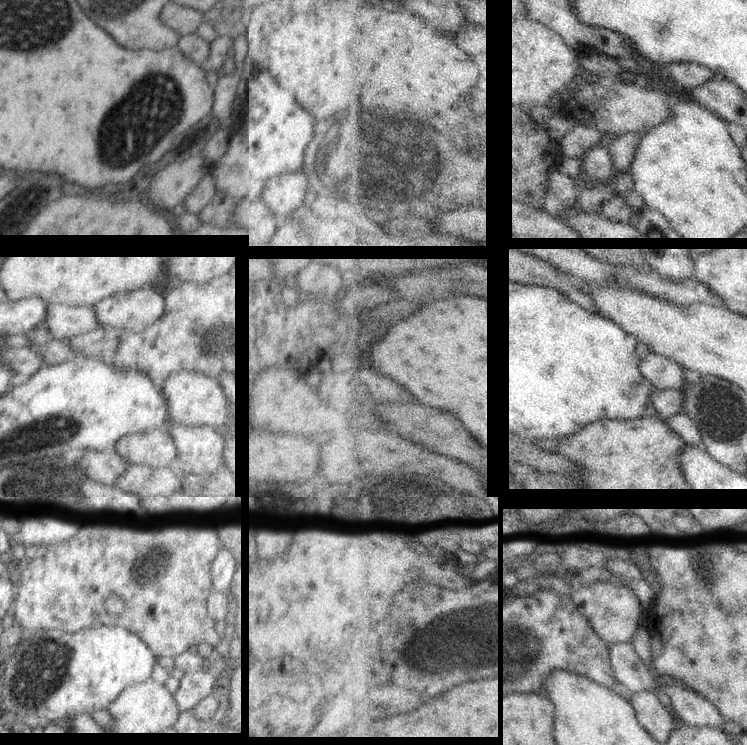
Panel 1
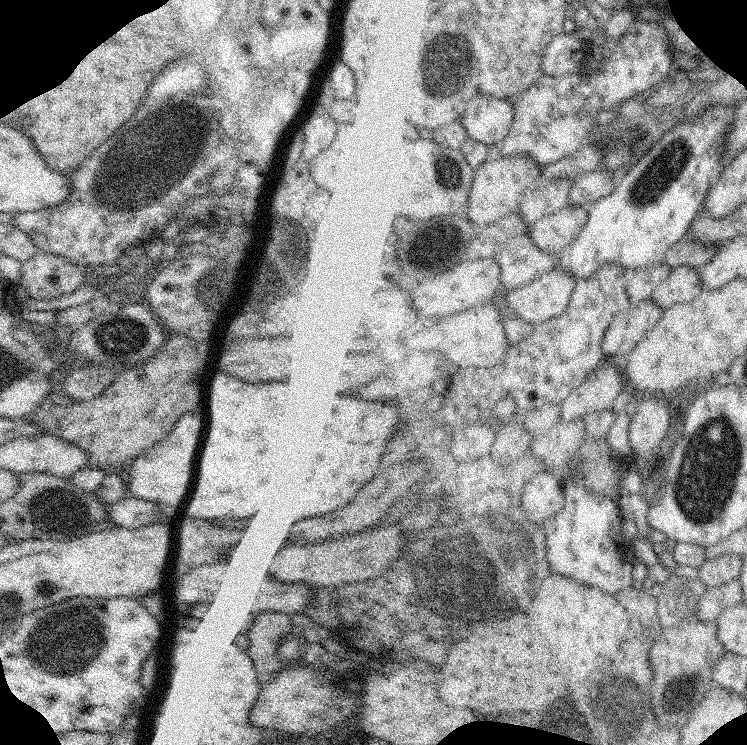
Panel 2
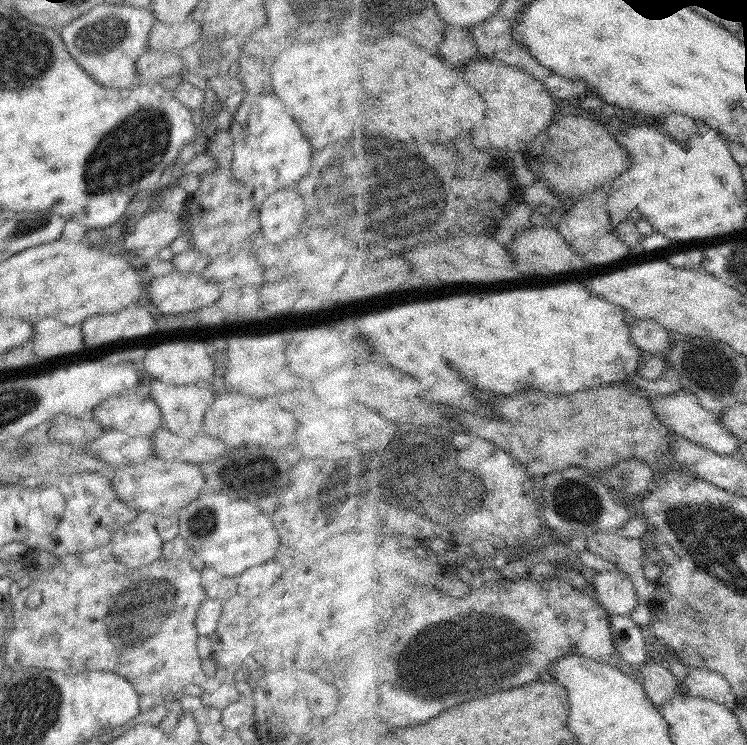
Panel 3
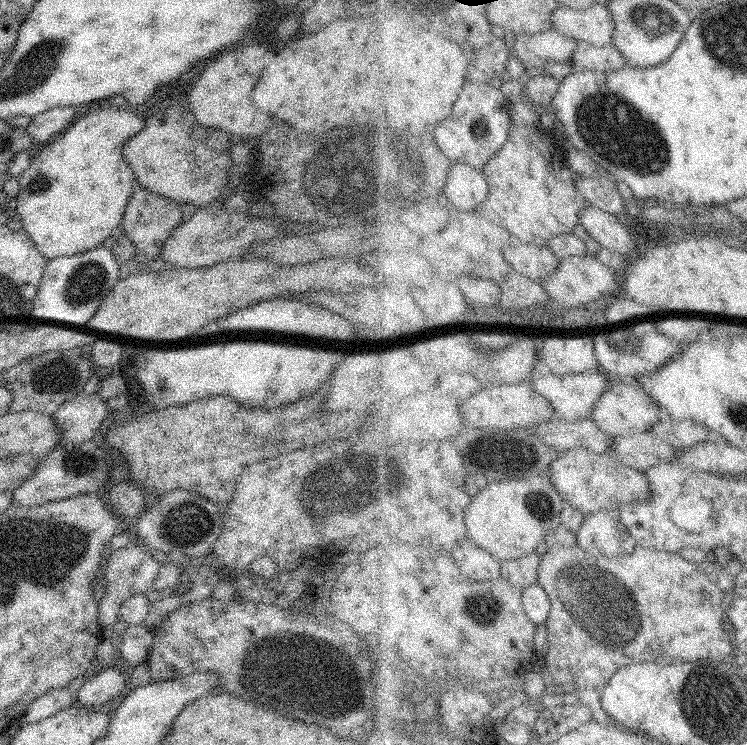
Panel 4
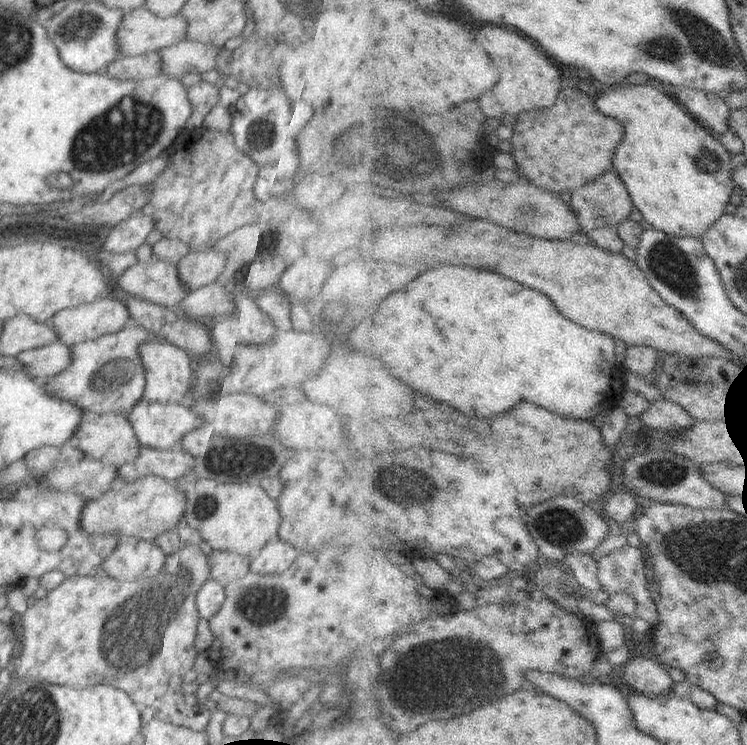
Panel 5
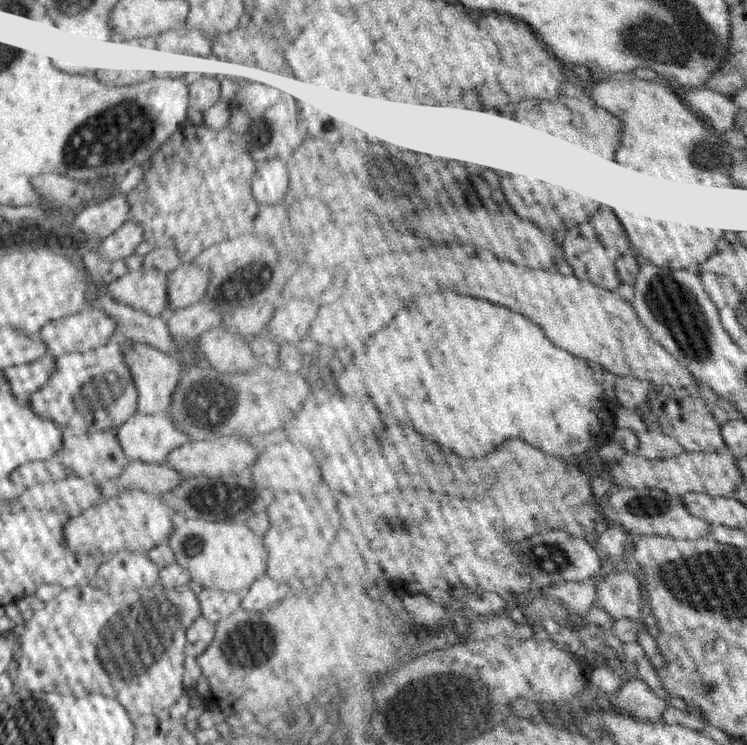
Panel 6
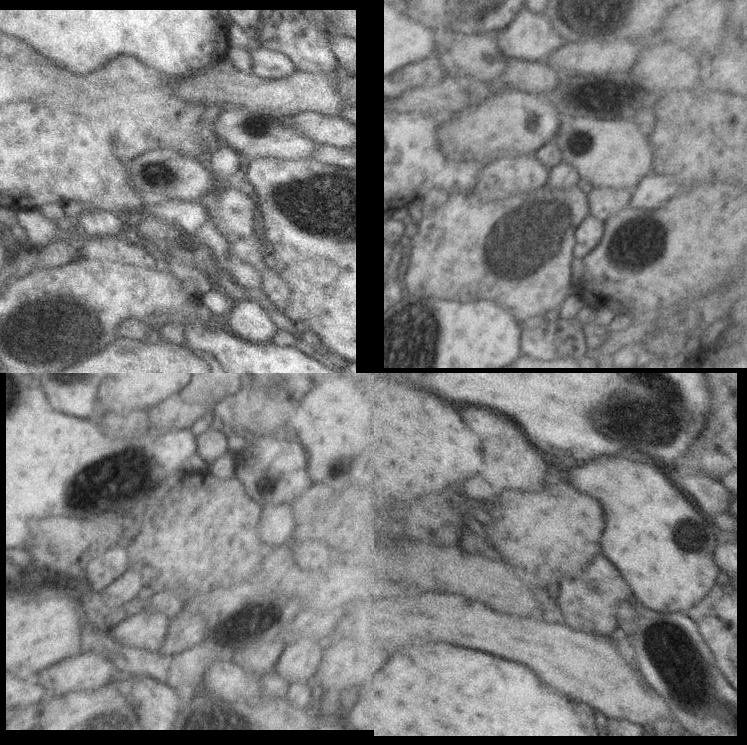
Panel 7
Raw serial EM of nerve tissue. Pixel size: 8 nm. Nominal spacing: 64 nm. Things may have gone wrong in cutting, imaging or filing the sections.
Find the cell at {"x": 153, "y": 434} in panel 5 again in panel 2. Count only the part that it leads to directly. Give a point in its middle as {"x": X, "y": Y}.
{"x": 523, "y": 260}

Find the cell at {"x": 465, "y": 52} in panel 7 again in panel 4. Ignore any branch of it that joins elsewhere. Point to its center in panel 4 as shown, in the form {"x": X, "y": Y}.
{"x": 625, "y": 408}

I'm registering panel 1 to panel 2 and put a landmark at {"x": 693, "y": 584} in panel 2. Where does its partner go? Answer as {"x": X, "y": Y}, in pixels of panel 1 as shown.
{"x": 205, "y": 24}

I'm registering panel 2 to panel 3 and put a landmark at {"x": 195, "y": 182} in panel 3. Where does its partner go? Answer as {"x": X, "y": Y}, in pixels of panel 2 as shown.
{"x": 639, "y": 481}

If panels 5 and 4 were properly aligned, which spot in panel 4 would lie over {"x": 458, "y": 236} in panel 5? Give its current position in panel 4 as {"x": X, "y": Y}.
{"x": 290, "y": 269}

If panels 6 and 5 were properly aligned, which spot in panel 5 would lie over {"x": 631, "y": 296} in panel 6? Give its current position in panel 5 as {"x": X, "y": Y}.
{"x": 639, "y": 265}

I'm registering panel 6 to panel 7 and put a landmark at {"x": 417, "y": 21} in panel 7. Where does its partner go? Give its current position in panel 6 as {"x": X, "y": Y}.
{"x": 28, "y": 422}

